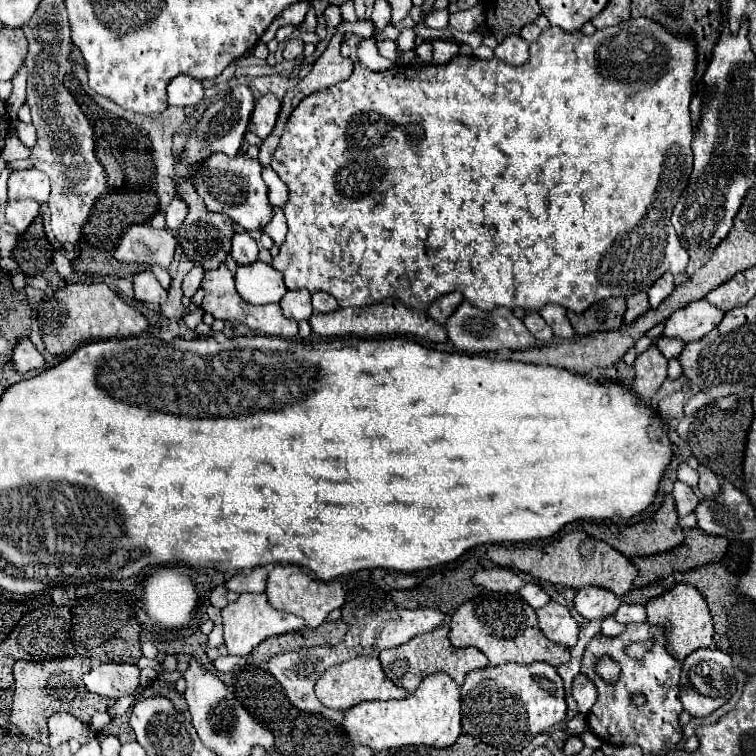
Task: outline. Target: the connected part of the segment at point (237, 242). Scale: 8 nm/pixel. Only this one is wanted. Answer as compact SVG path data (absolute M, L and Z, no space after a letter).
M235 234L233 236L233 246L231 246L231 256L235 258L237 264L251 264L257 260L257 242L247 234Z

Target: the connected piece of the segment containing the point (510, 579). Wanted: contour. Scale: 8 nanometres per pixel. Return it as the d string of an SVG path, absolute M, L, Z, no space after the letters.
M492 568L477 571L473 576L473 584L493 592L517 592L525 582L511 568Z

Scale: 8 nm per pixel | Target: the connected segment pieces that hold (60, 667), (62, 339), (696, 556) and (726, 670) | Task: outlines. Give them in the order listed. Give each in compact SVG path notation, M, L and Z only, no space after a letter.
M51 658L45 662L31 662L31 660L21 660L13 664L13 680L15 680L15 710L27 714L23 720L33 720L33 726L9 726L15 730L17 736L23 736L25 740L35 740L39 742L39 734L47 734L47 720L49 716L57 712L73 714L81 722L89 724L91 716L95 712L107 712L111 706L111 698L103 698L97 694L91 694L83 684L81 676L91 668L89 658Z
M69 284L49 292L37 304L37 322L45 350L51 354L71 354L77 346L93 340L127 338L147 328L147 318L125 304L107 284Z
M691 528L685 532L683 544L677 548L663 554L631 558L633 566L639 570L635 584L645 586L671 572L685 572L695 566L719 562L727 552L727 544L729 542L723 536L709 536L699 528Z
M699 648L685 658L679 678L679 698L683 710L691 716L709 716L735 694L735 688L737 680L733 678L733 662L729 654L721 652L719 648Z

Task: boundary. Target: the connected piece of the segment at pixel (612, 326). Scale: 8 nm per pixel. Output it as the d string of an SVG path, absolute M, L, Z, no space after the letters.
M609 298L595 302L583 314L567 312L567 318L571 320L571 326L575 328L577 334L593 334L593 332L619 330L619 326L623 324L625 310L627 310L625 298Z

